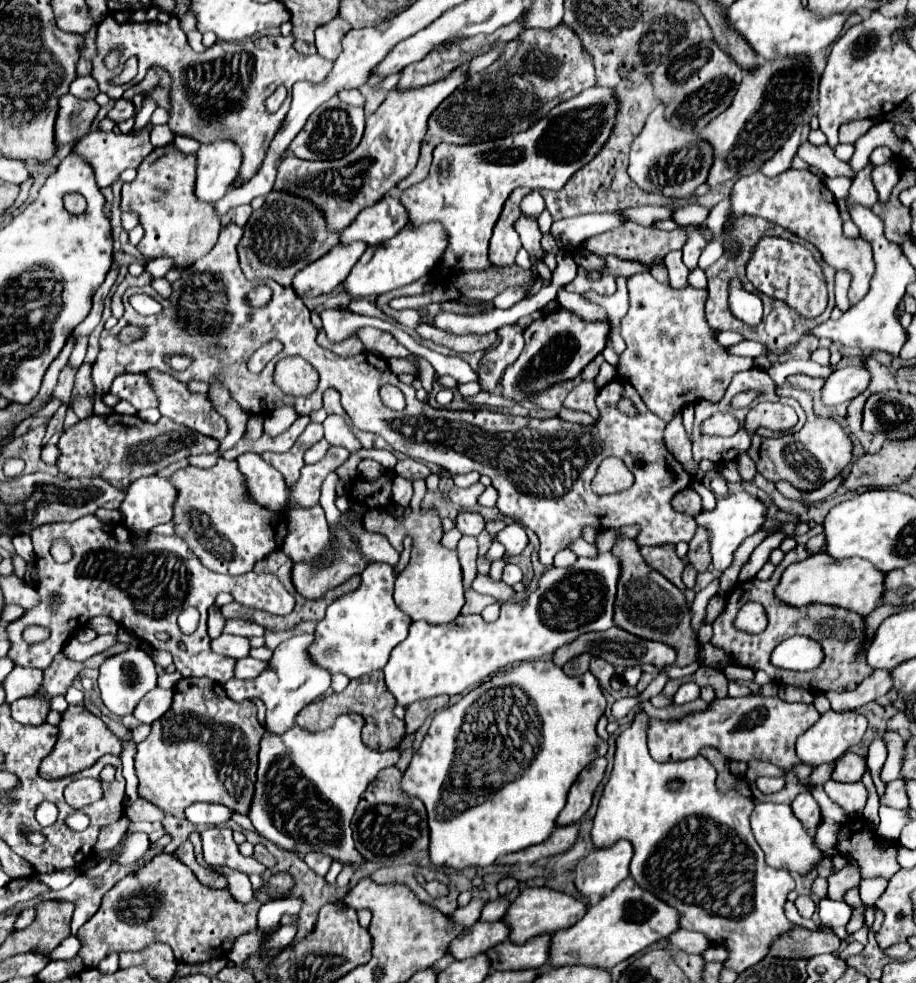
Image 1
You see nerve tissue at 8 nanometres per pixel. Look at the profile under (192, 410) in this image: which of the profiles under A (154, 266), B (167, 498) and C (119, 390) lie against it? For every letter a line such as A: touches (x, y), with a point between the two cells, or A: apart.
A: apart
B: apart
C: touches (151, 388)

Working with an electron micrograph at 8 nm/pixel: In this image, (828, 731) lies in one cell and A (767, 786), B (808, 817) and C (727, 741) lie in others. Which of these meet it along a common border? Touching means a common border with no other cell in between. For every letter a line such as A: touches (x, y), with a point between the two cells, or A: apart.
A: apart
B: apart
C: touches (800, 735)

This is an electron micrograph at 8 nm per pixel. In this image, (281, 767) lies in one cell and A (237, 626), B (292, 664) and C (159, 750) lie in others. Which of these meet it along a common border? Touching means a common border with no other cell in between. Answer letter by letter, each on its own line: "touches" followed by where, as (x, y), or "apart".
A: apart
B: touches (279, 735)
C: touches (255, 773)

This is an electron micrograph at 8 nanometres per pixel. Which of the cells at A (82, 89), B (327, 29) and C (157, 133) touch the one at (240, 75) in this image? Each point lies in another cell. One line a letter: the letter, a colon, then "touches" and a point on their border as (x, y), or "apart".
A: touches (96, 82)
B: touches (324, 57)
C: touches (170, 130)

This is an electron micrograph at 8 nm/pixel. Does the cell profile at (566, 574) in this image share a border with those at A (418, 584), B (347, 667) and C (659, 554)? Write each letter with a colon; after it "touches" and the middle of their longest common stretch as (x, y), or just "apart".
A: touches (431, 623)
B: touches (398, 644)
C: apart

